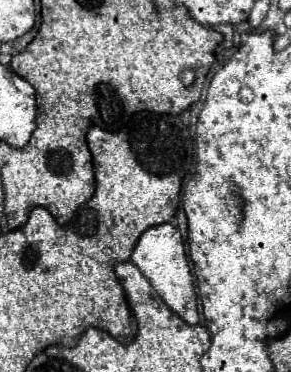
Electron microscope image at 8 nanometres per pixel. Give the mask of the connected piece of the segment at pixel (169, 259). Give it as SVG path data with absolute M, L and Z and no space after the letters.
M161 223L155 227L149 227L141 239L137 241L137 247L131 255L131 261L141 269L141 273L151 281L153 289L161 295L161 299L167 303L167 307L177 313L183 321L189 325L199 323L199 313L197 313L197 293L195 293L195 283L191 275L191 267L185 257L183 241L181 241L181 231L173 223Z

